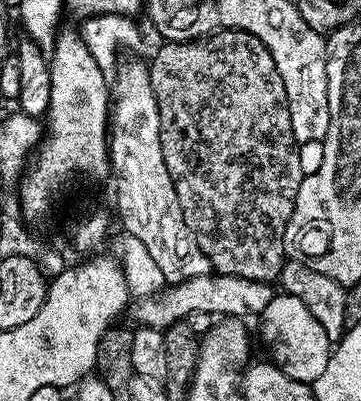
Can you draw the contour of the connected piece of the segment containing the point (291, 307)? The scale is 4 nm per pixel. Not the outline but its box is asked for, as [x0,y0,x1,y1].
[258,291,333,383]

